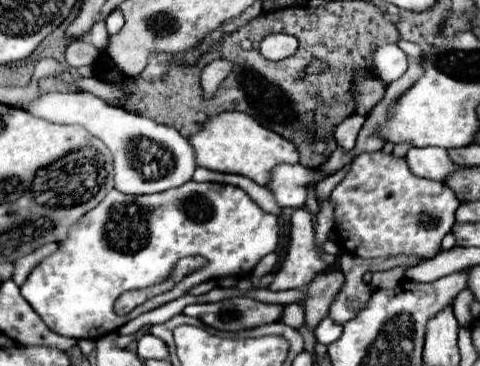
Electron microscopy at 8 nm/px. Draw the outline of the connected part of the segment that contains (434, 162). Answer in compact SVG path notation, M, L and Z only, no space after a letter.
M410 148L406 152L406 162L416 176L440 182L444 182L444 176L456 170L444 148Z

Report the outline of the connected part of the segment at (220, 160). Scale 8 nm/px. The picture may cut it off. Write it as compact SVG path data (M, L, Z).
M222 112L218 116L208 118L202 128L188 138L190 146L196 154L196 164L214 172L242 174L264 186L268 182L268 172L282 162L296 164L298 150L292 142L284 140L276 132L258 124L250 114L244 112Z

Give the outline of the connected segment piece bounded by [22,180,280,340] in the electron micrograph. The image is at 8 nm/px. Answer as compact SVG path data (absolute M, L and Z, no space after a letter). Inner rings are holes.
M190 180L178 188L170 188L170 190L156 192L156 194L142 194L142 196L132 196L132 194L122 194L118 190L110 190L96 208L86 212L76 224L68 228L68 238L58 242L58 250L50 254L48 258L44 258L30 272L30 276L24 282L22 296L31 306L34 306L40 318L48 322L50 330L60 332L62 336L74 336L78 340L80 338L98 340L104 334L118 330L122 324L136 318L138 314L154 310L170 300L184 296L194 284L220 278L220 276L230 276L230 274L238 278L248 274L250 270L254 270L254 266L258 264L262 256L276 250L278 230L280 230L278 218L274 214L264 212L258 204L254 204L248 198L244 190L236 186L228 186L228 184L210 184L210 182L198 184ZM196 254L208 260L204 268L188 274L170 292L150 298L148 302L134 308L134 312L126 316L118 316L114 312L114 302L122 292L164 282L180 258L196 256Z

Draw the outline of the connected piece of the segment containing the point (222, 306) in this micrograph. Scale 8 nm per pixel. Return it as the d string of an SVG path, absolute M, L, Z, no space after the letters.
M246 296L228 298L216 304L190 304L184 308L186 316L200 318L206 326L226 332L238 332L278 322L282 312L282 304L264 304Z

